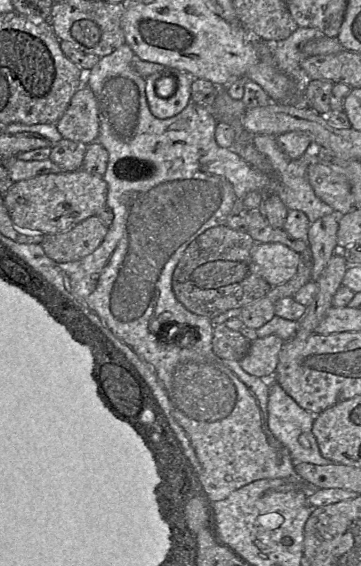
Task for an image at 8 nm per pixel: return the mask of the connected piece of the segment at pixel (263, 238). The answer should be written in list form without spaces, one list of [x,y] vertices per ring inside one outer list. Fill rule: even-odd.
[[[259,209],[246,210],[244,217],[247,221],[247,233],[255,243],[280,243],[299,254],[308,248],[306,239],[294,239],[283,229],[272,227]]]

